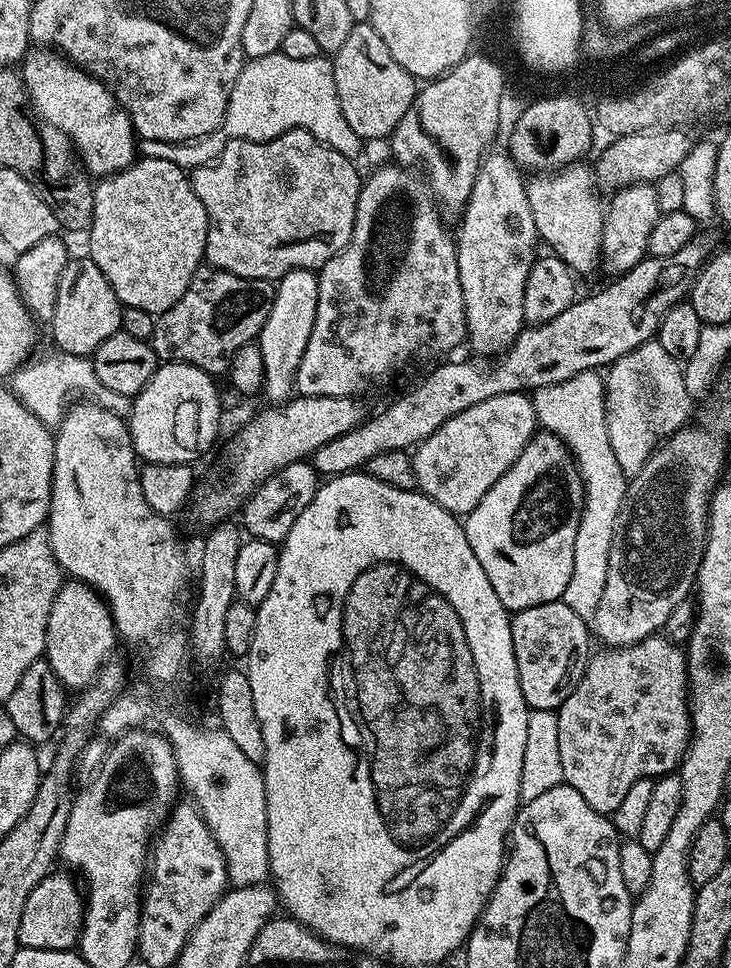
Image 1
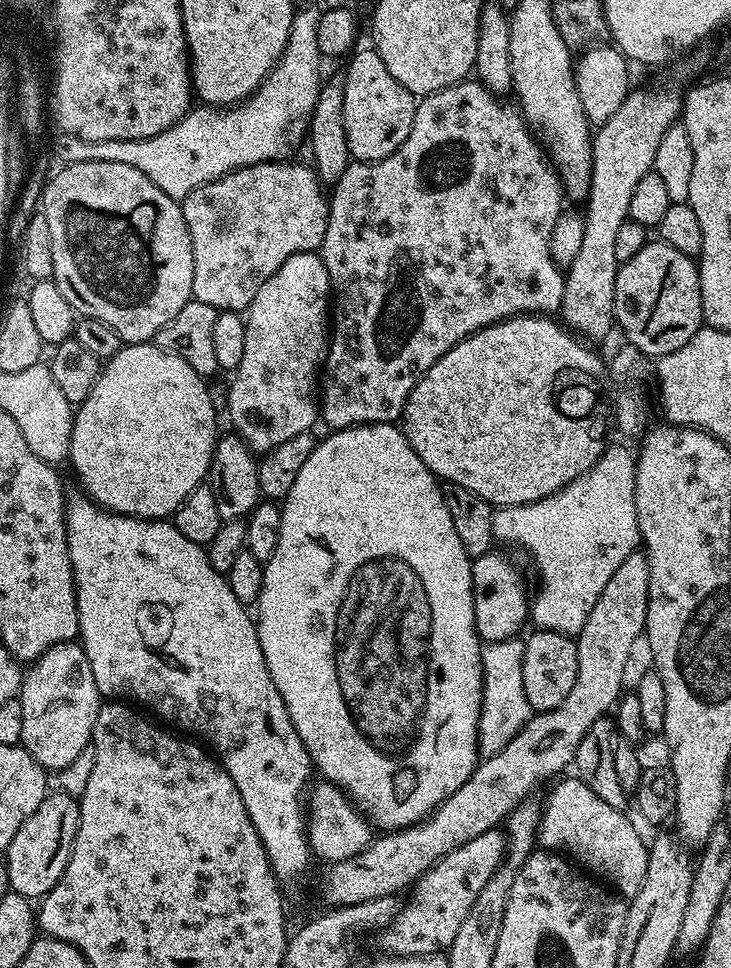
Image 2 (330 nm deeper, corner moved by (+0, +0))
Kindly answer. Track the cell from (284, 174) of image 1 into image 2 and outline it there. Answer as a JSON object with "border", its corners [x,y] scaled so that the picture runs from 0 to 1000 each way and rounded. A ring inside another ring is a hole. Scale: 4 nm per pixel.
{"border":[[[368,167],[365,169],[349,169],[335,174],[323,174],[319,178],[312,178],[304,184],[289,186],[285,190],[271,192],[259,202],[252,204],[249,214],[254,233],[260,238],[260,250],[265,258],[265,295],[263,296],[263,309],[271,312],[282,312],[282,316],[293,316],[297,322],[326,322],[332,323],[343,313],[347,306],[353,303],[354,296],[398,263],[413,262],[415,260],[432,260],[446,246],[446,229],[449,228],[449,209],[445,191],[439,190],[432,182],[431,174],[416,169],[394,169],[399,167]]]}

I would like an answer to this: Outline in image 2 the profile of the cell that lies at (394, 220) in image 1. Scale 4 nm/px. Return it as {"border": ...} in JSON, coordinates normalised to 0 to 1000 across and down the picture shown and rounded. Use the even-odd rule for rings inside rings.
{"border":[[[650,81],[617,87],[602,95],[591,95],[570,106],[566,118],[566,130],[555,138],[555,147],[539,155],[525,165],[508,167],[482,167],[462,184],[453,195],[449,209],[449,228],[446,246],[435,257],[435,263],[443,268],[446,283],[451,294],[451,354],[446,361],[446,371],[440,377],[440,412],[435,426],[450,439],[450,443],[483,442],[491,438],[535,438],[553,429],[558,408],[566,399],[627,353],[639,347],[695,331],[699,326],[724,324],[765,323],[772,307],[773,282],[758,271],[752,262],[752,242],[769,222],[766,215],[774,211],[772,191],[766,182],[747,160],[740,146],[724,132],[717,117],[705,106],[694,107],[673,92]]]}

